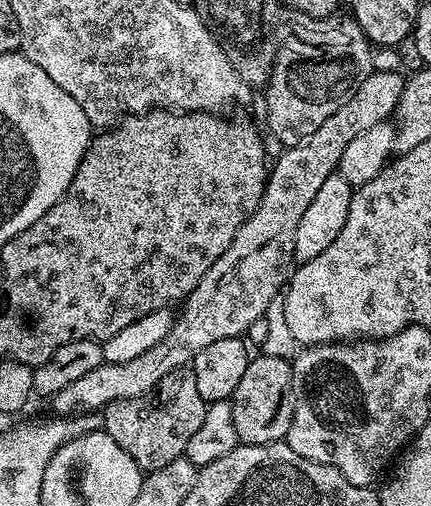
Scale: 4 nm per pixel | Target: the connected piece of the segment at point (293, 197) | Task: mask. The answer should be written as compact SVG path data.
M372 72L361 88L357 88L357 92L353 92L353 96L349 96L349 100L345 100L345 104L341 104L341 108L337 108L337 112L333 112L313 136L301 140L301 144L286 147L283 155L276 162L274 159L270 167L261 204L257 204L253 216L237 228L233 244L225 248L213 268L201 276L197 288L187 295L181 306L183 316L176 317L175 326L165 340L125 364L103 361L93 368L93 372L81 376L81 380L73 380L69 388L61 388L61 392L50 395L54 413L75 416L78 410L99 412L117 400L148 394L158 382L169 376L169 372L190 367L209 344L226 338L243 338L249 324L266 315L269 304L280 297L289 281L295 262L297 224L301 224L305 208L313 204L313 196L317 196L321 184L338 171L345 147L356 136L361 136L361 132L388 121L394 115L404 81L404 75Z

